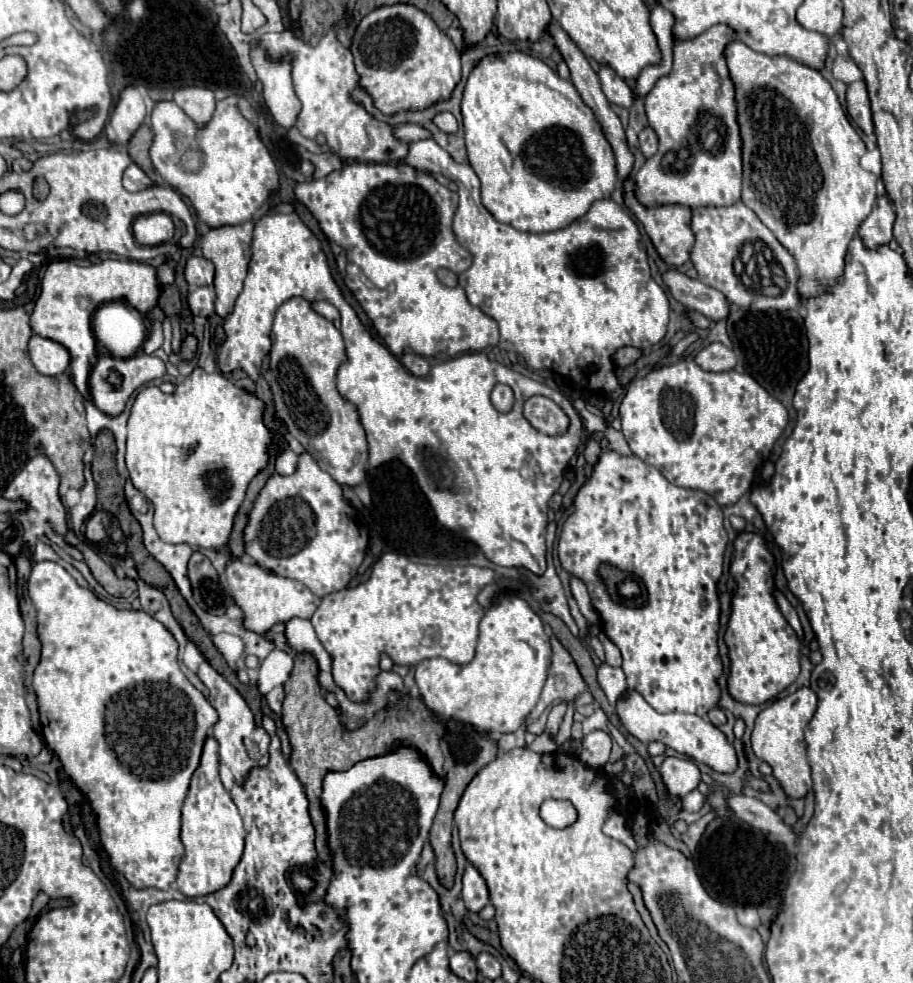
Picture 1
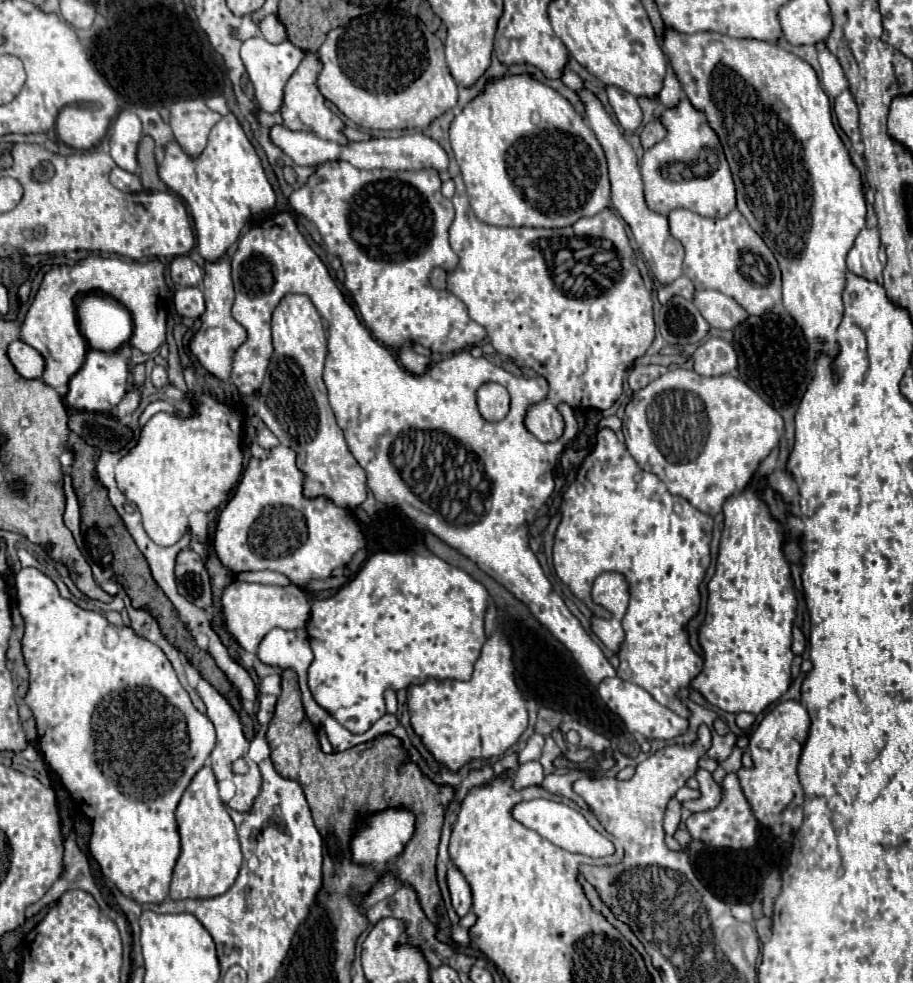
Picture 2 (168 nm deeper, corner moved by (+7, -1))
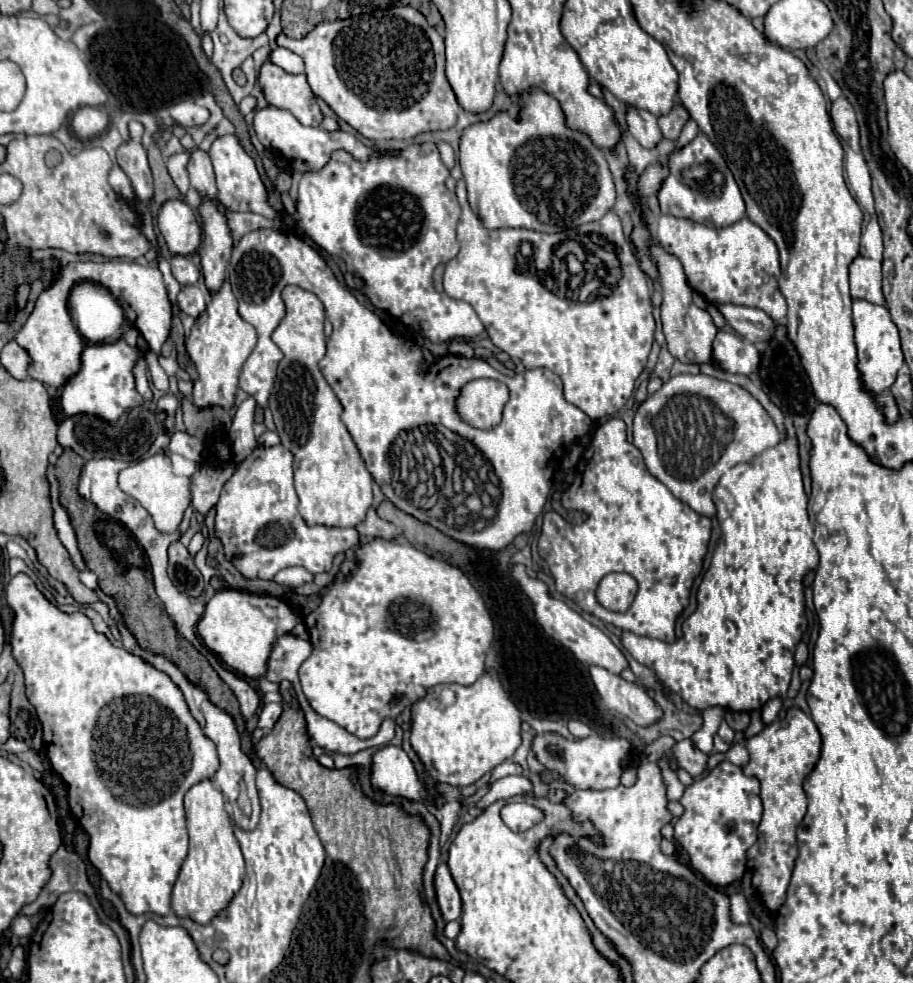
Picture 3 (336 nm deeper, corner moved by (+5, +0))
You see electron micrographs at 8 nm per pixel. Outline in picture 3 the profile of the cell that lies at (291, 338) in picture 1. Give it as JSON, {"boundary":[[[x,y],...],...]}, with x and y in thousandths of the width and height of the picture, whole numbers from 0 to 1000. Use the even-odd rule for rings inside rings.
{"boundary":[[[313,291],[309,295],[309,305],[313,309],[313,321],[298,340],[300,350],[311,358],[311,364],[304,372],[304,385],[296,403],[296,417],[300,421],[300,431],[309,454],[322,462],[322,492],[329,507],[329,525],[337,535],[361,535],[361,537],[388,537],[401,529],[401,521],[407,515],[407,484],[401,478],[392,456],[375,431],[375,411],[355,387],[348,368],[357,360],[357,342],[355,342],[355,311],[346,299],[331,295],[326,291]]]}

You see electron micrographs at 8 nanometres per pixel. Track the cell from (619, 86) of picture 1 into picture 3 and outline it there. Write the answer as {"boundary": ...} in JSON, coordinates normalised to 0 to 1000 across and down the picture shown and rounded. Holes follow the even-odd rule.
{"boundary":[[[688,110],[686,114],[686,124],[690,136],[705,149],[705,151],[716,151],[725,142],[725,134],[721,130],[721,120],[708,112],[697,112]]]}

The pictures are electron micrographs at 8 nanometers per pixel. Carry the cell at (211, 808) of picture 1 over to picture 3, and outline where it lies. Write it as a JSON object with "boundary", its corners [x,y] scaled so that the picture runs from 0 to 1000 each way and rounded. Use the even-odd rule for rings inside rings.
{"boundary":[[[221,793],[204,806],[202,812],[208,865],[197,883],[195,895],[188,907],[188,926],[195,934],[208,934],[215,940],[228,942],[241,928],[250,924],[254,914],[267,895],[267,873],[256,850],[254,836],[245,824],[245,810],[232,800],[232,796]]]}

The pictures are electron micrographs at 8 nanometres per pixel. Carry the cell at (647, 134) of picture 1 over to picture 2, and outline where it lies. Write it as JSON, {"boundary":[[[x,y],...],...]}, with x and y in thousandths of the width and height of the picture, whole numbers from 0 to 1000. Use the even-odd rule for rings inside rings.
{"boundary":[[[714,123],[714,125],[710,125],[710,127],[703,129],[703,133],[701,133],[701,145],[703,145],[705,152],[712,152],[712,150],[716,150],[721,143],[725,143],[727,137],[729,137],[727,129],[725,129],[721,123]]]}

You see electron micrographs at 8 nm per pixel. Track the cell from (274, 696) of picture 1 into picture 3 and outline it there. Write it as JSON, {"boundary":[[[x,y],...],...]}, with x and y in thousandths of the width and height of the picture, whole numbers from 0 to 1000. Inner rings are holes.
{"boundary":[[[289,716],[285,728],[283,728],[283,741],[287,743],[298,743],[300,737],[304,734],[309,726],[309,718],[307,716]]]}

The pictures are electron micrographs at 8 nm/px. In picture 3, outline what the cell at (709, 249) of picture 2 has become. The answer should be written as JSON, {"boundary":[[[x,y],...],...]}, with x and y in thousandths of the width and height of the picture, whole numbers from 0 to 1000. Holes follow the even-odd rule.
{"boundary":[[[723,220],[714,240],[721,250],[745,264],[754,289],[775,307],[826,311],[841,321],[861,321],[861,305],[852,293],[852,252],[846,242],[819,222],[795,232],[784,232],[740,220]]]}

